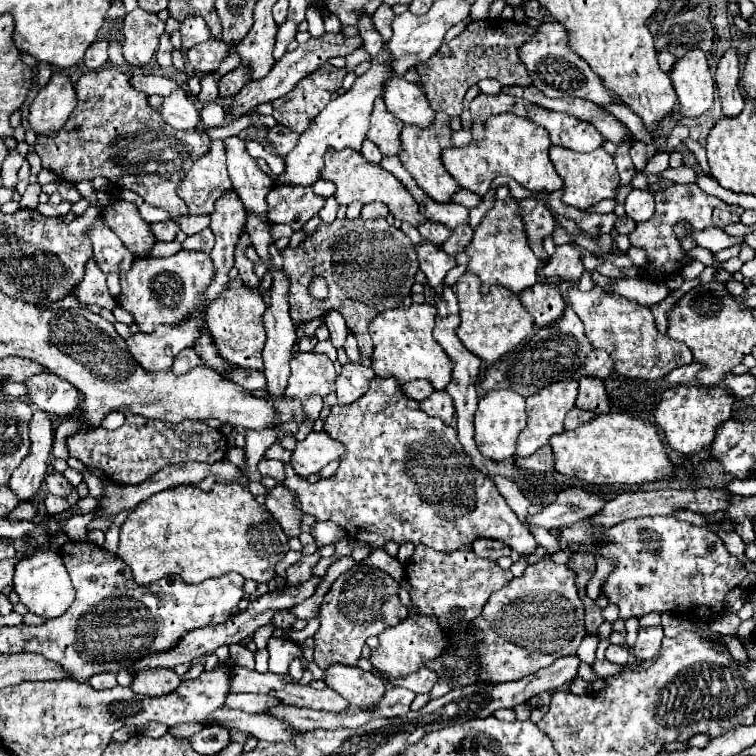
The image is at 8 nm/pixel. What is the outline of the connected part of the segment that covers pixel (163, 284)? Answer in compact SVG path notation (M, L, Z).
M180 251L172 257L162 259L136 259L128 273L120 275L122 295L118 305L132 313L142 333L154 331L158 325L174 325L186 321L192 315L194 305L200 303L202 291L214 277L214 263L208 253L202 251Z

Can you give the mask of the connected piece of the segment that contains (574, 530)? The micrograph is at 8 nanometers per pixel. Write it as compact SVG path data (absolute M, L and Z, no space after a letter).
M638 517L622 521L614 527L598 527L598 531L592 519L582 519L574 525L560 527L558 541L562 549L568 547L578 553L602 555L614 561L614 571L602 583L600 595L604 595L610 605L618 607L620 619L624 621L630 617L640 619L652 611L682 615L694 607L696 607L696 619L710 621L714 619L714 615L720 615L724 611L726 595L732 589L736 589L746 577L746 569L742 569L742 563L734 555L728 555L728 549L724 547L722 539L714 531L710 531L708 525L694 527L692 523L682 523L680 519L674 517Z

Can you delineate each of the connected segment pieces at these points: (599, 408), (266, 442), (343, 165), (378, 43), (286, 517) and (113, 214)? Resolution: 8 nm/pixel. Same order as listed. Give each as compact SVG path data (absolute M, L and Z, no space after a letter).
M582 377L582 379L578 379L578 383L580 383L580 393L578 393L578 401L576 401L578 409L592 411L596 415L610 413L608 395L606 395L604 385L602 385L600 379Z
M246 431L246 445L244 445L244 469L242 475L248 481L260 482L260 473L256 469L258 461L264 453L276 443L280 431Z
M330 149L330 151L326 151L324 159L326 159L326 163L324 163L322 171L320 171L320 177L326 179L326 181L336 183L338 189L336 189L334 199L338 201L338 205L348 207L354 201L360 201L360 203L380 201L390 209L390 213L398 221L406 221L406 223L410 223L414 227L418 227L418 223L424 221L424 217L418 213L418 203L414 201L410 191L390 171L362 159L362 155L358 151L354 151L354 149L342 149L342 151Z
M362 15L360 17L360 23L358 23L358 27L360 27L360 37L362 37L362 41L364 41L364 49L370 53L370 57L374 59L382 49L384 49L384 39L382 39L382 35L374 29L374 25L372 25L372 19L368 17L368 15Z
M282 483L276 485L274 489L268 491L264 507L272 513L274 519L278 519L278 523L282 525L288 537L300 535L300 523L302 523L304 511L298 511L298 507L294 507L294 491L290 491Z
M116 199L104 211L104 221L136 257L150 255L150 251L156 243L156 237L154 237L150 225L140 217L138 209L132 203Z

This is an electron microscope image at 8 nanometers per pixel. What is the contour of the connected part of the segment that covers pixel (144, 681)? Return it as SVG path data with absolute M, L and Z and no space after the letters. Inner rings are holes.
M158 667L158 671L136 671L132 679L132 691L144 697L160 697L174 691L182 683L174 669Z

